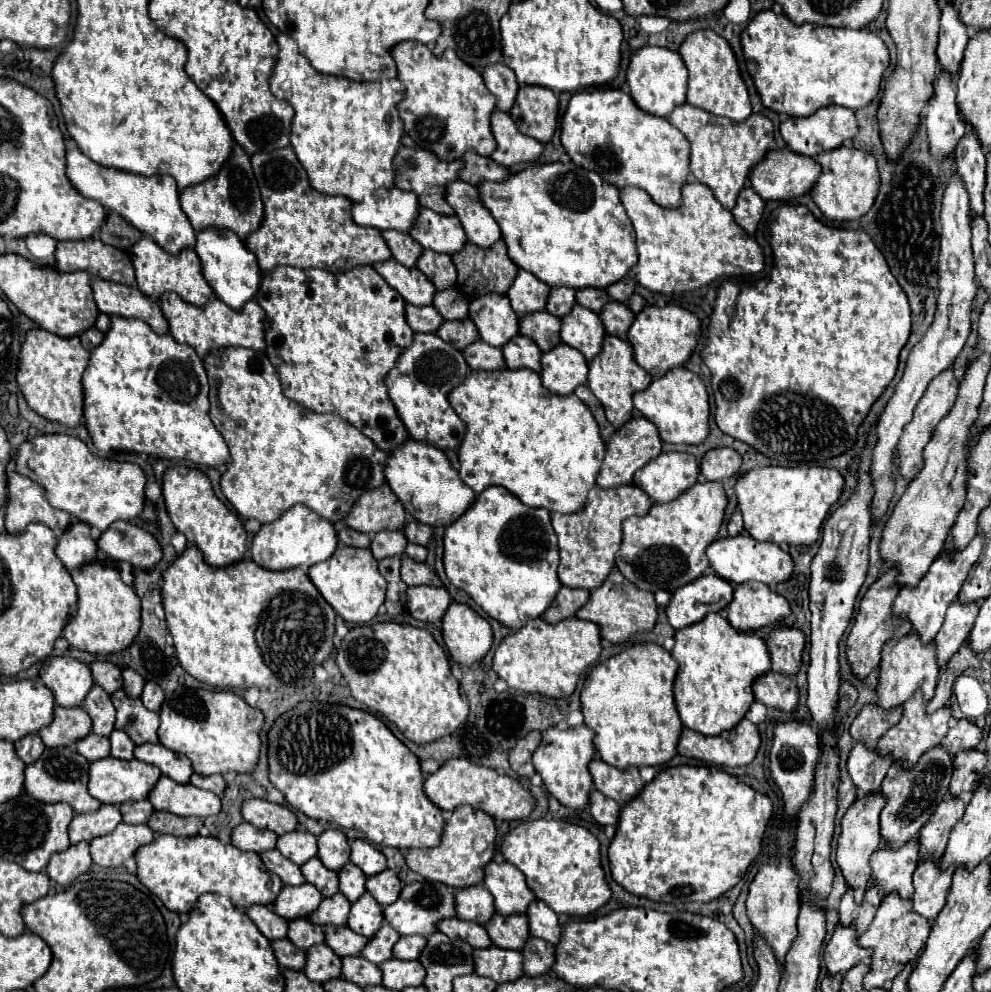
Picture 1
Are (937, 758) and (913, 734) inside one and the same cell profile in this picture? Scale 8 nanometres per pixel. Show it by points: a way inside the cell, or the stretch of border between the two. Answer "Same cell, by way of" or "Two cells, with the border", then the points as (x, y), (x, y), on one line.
Two cells, with the border (894, 762), (902, 762), (906, 767), (913, 767), (914, 763), (917, 763), (925, 752), (932, 750), (932, 747), (938, 746), (941, 743)

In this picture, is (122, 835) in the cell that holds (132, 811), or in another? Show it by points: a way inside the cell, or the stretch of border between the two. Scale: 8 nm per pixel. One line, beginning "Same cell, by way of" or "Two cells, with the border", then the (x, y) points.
Two cells, with the border (122, 821), (125, 822), (125, 824), (132, 825), (147, 823)

